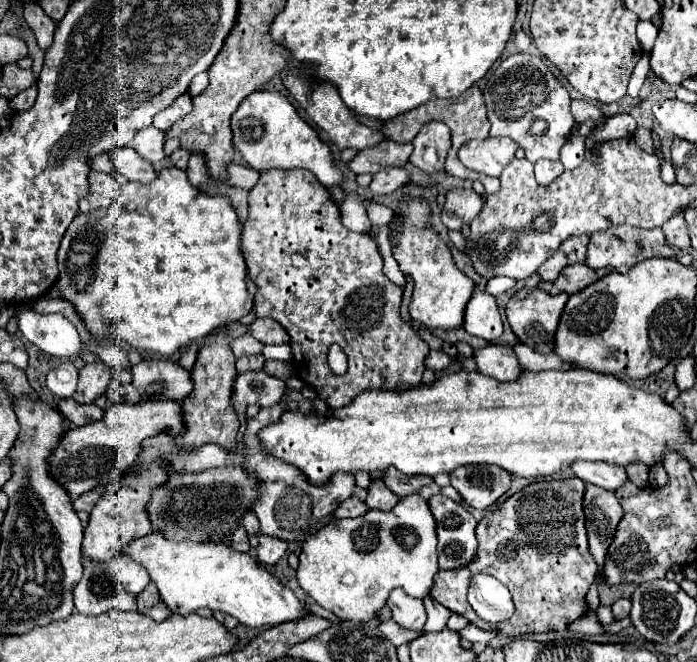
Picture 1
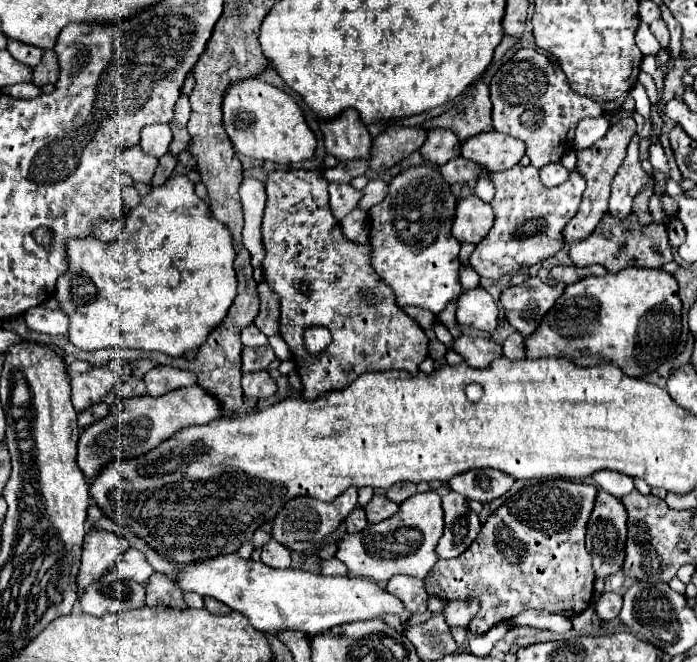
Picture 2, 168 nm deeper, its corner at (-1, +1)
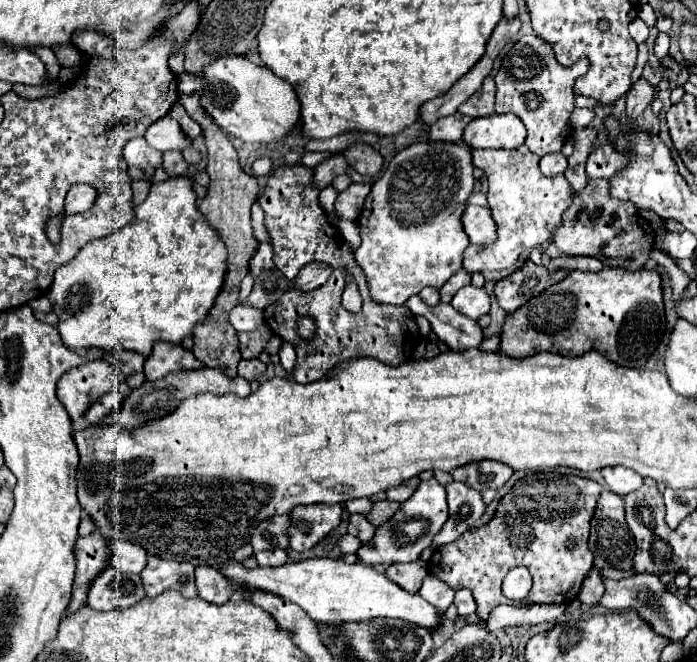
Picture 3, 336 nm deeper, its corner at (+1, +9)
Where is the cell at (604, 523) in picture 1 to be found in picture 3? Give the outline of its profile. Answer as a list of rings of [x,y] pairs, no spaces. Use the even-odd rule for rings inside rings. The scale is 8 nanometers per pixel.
[[[604,490],[600,500],[598,500],[596,512],[592,516],[588,546],[592,548],[594,566],[598,570],[602,570],[602,568],[630,570],[632,568],[632,558],[634,558],[634,552],[636,552],[636,544],[634,544],[634,536],[630,534],[630,528],[626,524],[626,518],[624,518],[624,498],[616,496],[610,490]]]

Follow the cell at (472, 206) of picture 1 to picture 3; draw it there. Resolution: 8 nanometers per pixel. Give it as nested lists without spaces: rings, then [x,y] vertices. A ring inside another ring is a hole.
[[[468,204],[462,216],[464,232],[470,238],[470,244],[476,246],[490,246],[496,242],[496,224],[490,216],[490,208]]]

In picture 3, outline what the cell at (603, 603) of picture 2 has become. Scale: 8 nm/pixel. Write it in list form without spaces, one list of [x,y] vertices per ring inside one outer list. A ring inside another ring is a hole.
[[[592,568],[588,574],[590,576],[584,580],[584,586],[580,590],[580,602],[588,606],[596,606],[604,594],[604,582],[602,582],[602,574],[596,568]]]

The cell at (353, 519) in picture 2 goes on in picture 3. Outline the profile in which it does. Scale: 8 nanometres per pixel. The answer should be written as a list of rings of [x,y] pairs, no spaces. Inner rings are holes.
[[[352,514],[350,524],[348,524],[348,534],[360,538],[362,542],[368,542],[374,538],[376,528],[372,528],[372,524],[368,524],[368,520],[362,514]]]

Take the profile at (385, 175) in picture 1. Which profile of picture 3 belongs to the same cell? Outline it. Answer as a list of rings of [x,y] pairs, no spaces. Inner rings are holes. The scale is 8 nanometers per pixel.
[[[350,184],[350,188],[340,192],[334,202],[336,216],[342,220],[356,220],[360,216],[368,192],[370,192],[370,184]]]

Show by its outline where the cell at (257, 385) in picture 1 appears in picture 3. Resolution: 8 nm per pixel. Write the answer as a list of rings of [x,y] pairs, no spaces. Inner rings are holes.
[[[258,358],[240,360],[240,364],[238,364],[238,376],[246,378],[250,382],[256,380],[256,378],[260,378],[264,372],[266,372],[266,364],[262,360],[258,360]]]

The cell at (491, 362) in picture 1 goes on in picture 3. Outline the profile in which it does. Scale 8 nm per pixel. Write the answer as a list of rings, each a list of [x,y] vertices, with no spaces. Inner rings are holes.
[[[418,294],[410,296],[408,302],[404,304],[412,314],[424,316],[432,324],[432,332],[448,344],[452,350],[468,350],[468,348],[478,348],[482,342],[482,328],[474,322],[468,320],[466,316],[460,316],[450,304],[438,302],[436,306],[428,306],[422,302]]]

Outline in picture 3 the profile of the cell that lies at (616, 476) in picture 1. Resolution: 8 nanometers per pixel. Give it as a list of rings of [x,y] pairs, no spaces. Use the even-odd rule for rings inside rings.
[[[620,466],[604,468],[602,476],[606,480],[606,486],[618,496],[626,496],[626,494],[638,490],[642,486],[642,482],[644,482],[636,472],[628,470],[628,468],[620,468]]]

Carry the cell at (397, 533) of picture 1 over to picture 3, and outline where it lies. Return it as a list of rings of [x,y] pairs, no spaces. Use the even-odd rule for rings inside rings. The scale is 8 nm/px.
[[[430,478],[428,482],[420,482],[418,490],[410,500],[406,500],[400,510],[396,512],[396,518],[388,520],[388,524],[382,524],[376,530],[374,536],[374,548],[362,546],[356,554],[360,562],[378,566],[378,564],[394,564],[394,562],[412,562],[418,560],[422,550],[432,544],[434,534],[440,532],[444,522],[448,520],[448,504],[446,504],[446,490],[438,484],[436,478]]]

